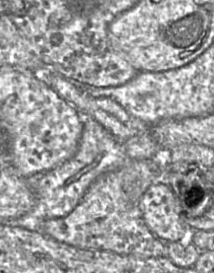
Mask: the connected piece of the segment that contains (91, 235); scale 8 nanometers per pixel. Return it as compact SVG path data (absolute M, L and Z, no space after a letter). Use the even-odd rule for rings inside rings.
M155 159L131 160L124 167L105 173L88 188L74 210L65 217L43 224L43 232L56 241L89 250L106 250L139 257L167 257L168 242L158 239L146 225L140 201L148 188L158 182Z

